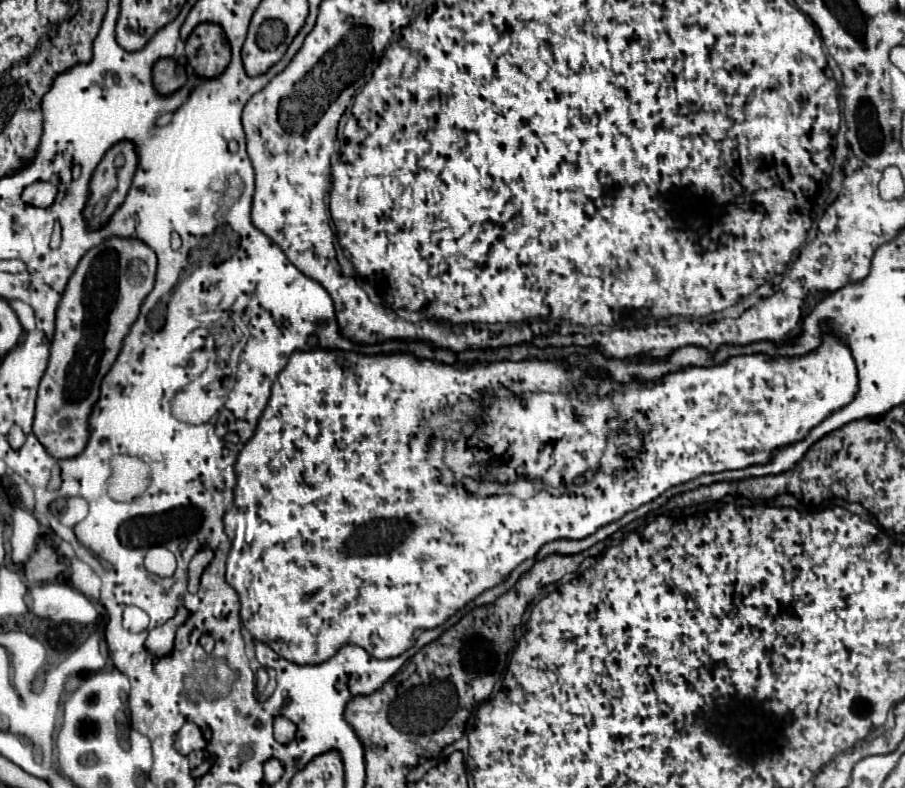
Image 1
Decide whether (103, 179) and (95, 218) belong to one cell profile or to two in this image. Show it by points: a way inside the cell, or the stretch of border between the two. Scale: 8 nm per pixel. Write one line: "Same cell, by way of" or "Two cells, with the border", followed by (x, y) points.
Same cell, by way of (98, 197)

